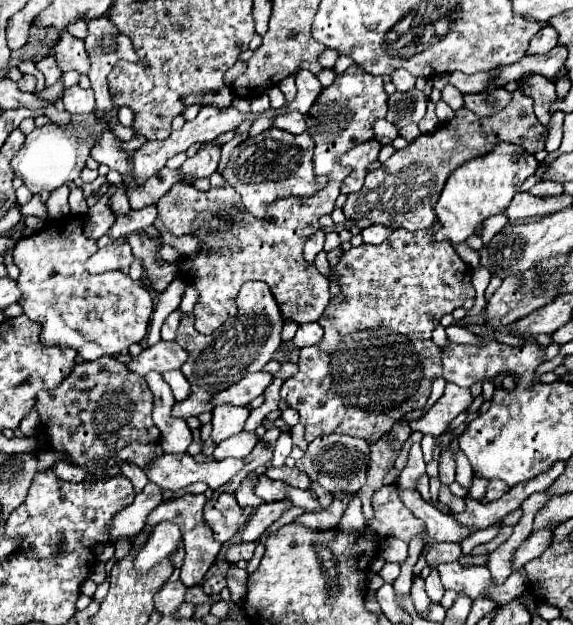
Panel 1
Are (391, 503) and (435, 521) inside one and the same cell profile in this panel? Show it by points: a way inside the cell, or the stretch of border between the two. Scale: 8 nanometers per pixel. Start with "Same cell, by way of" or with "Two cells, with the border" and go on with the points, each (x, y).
Two cells, with the border (398, 489), (405, 506), (425, 523), (429, 544)

